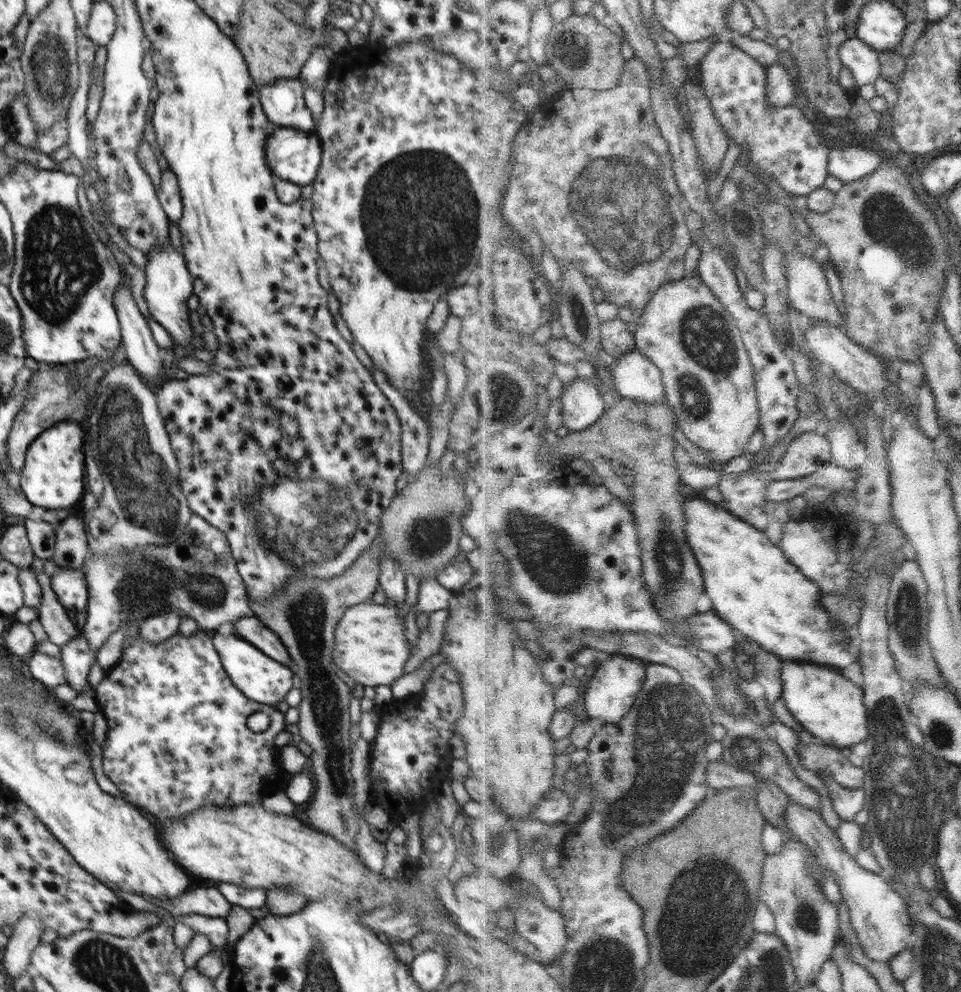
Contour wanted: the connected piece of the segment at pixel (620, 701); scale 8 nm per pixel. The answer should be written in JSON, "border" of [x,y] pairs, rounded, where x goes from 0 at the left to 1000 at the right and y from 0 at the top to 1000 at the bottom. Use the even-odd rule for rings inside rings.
{"border":[[[653,659],[630,661],[620,675],[610,701],[610,714],[614,724],[626,730],[645,730],[658,718],[662,706],[673,690],[674,668],[668,663]]]}

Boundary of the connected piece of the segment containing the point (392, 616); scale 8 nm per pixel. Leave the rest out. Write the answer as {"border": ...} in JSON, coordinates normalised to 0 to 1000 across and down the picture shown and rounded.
{"border":[[[379,606],[359,615],[350,629],[348,643],[348,669],[370,689],[381,692],[407,692],[420,679],[422,665],[427,663],[427,648],[420,640],[421,624],[416,624],[415,613],[410,610]]]}

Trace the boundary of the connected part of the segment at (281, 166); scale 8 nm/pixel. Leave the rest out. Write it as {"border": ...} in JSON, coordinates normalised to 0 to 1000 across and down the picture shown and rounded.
{"border":[[[289,128],[289,131],[285,131],[277,139],[275,154],[277,154],[277,166],[281,168],[283,175],[315,189],[329,179],[329,173],[334,165],[335,148],[327,132]]]}

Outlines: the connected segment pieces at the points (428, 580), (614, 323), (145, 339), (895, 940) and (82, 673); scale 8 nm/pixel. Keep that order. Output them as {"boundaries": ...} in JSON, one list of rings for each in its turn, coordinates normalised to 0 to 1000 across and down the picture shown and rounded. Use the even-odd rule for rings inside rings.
{"boundaries":[[[[443,580],[437,585],[435,593],[435,606],[433,609],[433,622],[435,618],[451,618],[455,615],[468,613],[472,599],[460,591],[455,582]]],[[[643,319],[626,328],[629,348],[635,357],[645,361],[663,351],[661,336],[658,336],[653,325]]],[[[129,272],[127,285],[119,293],[119,308],[121,308],[121,317],[125,327],[127,346],[130,351],[130,361],[138,368],[146,379],[152,379],[156,391],[162,395],[162,392],[166,392],[173,386],[173,383],[176,383],[177,379],[175,372],[170,370],[169,355],[159,342],[154,324],[148,319],[144,313],[142,303],[139,303],[137,284],[135,282],[135,277]]],[[[823,805],[818,816],[820,835],[835,844],[853,868],[866,879],[873,892],[879,908],[886,918],[886,928],[891,938],[899,962],[907,969],[928,974],[929,969],[949,953],[951,948],[952,927],[948,923],[948,913],[941,903],[933,899],[932,893],[924,889],[920,879],[912,881],[899,873],[895,873],[887,861],[880,859],[874,843],[860,831],[855,819],[839,814]]],[[[81,634],[81,640],[75,642],[71,648],[63,651],[63,664],[69,674],[70,690],[80,700],[89,695],[96,695],[92,689],[92,681],[98,669],[98,656],[87,640],[86,634]]]]}

